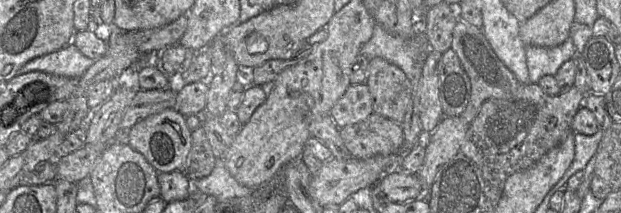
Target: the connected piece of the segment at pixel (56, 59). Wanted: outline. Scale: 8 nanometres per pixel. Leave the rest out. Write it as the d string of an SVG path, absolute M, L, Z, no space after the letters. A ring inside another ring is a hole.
M70 43L58 51L34 58L27 62L19 69L18 75L39 71L79 79L94 62L94 60L82 54L73 43Z

